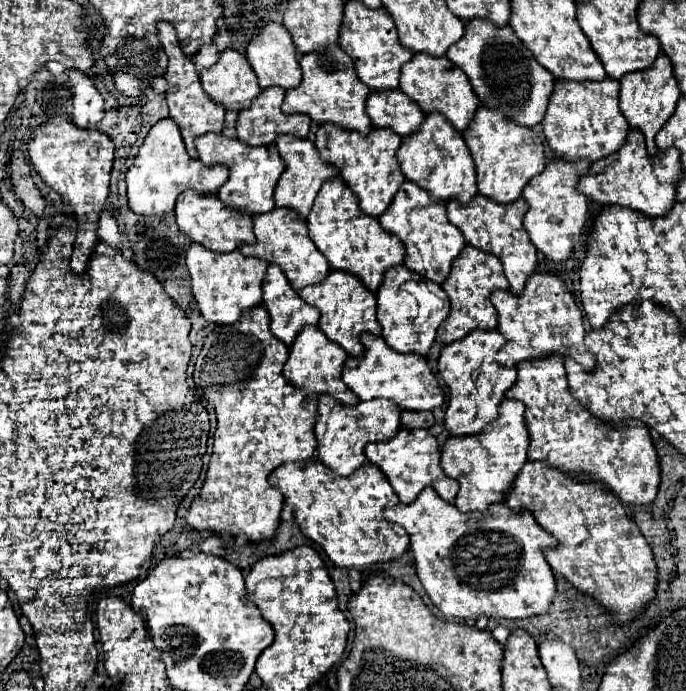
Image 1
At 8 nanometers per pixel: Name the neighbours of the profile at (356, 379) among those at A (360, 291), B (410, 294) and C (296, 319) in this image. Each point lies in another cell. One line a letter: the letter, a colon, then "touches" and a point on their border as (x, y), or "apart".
A: touches (362, 344)
B: touches (397, 351)
C: apart

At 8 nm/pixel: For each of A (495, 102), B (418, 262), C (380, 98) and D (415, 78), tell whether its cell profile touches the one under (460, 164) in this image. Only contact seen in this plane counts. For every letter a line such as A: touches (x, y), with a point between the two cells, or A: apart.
A: apart
B: touches (425, 190)
C: touches (417, 127)
D: touches (446, 119)

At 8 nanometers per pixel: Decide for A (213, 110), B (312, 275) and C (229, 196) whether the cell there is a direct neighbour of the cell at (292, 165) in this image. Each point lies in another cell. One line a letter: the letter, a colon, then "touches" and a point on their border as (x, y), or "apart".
A: apart
B: touches (292, 209)
C: touches (281, 173)

